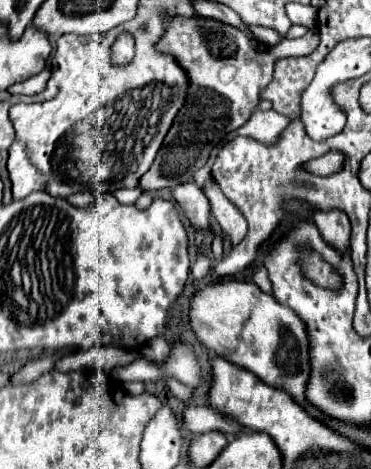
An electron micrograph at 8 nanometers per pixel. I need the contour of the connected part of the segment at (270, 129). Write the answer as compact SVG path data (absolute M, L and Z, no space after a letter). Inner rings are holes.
M255 110L253 116L249 118L249 122L228 134L226 140L230 141L234 137L241 135L255 138L255 140L259 140L263 144L275 144L279 134L285 130L287 124L289 124L289 118L275 112L275 110L267 110L267 112ZM263 132L265 132L265 138L263 138Z

